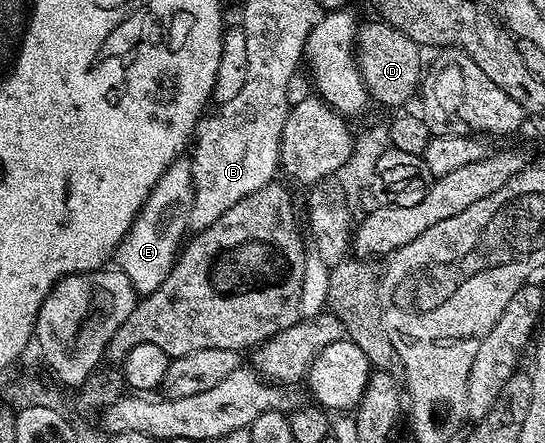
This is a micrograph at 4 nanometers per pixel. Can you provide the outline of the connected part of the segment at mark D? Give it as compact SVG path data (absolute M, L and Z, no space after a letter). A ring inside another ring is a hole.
M374 19L360 26L355 34L355 56L361 77L370 98L392 111L400 110L409 100L416 98L423 81L421 73L422 46L417 45L403 31L391 27L386 21Z

